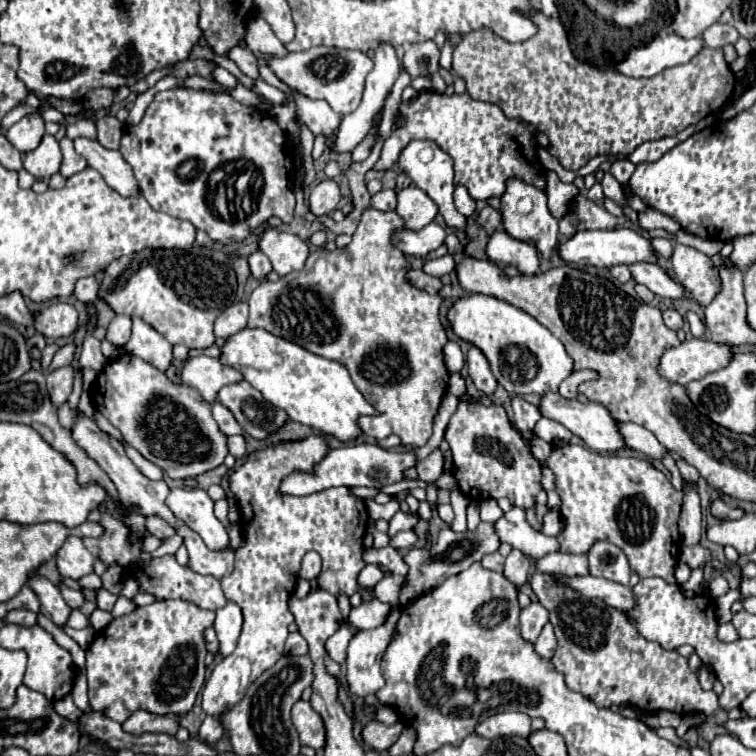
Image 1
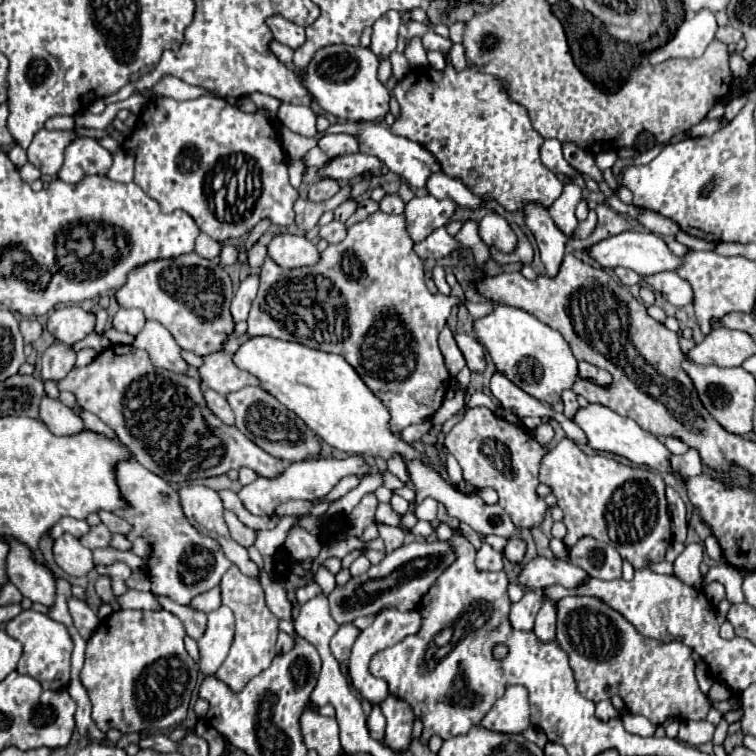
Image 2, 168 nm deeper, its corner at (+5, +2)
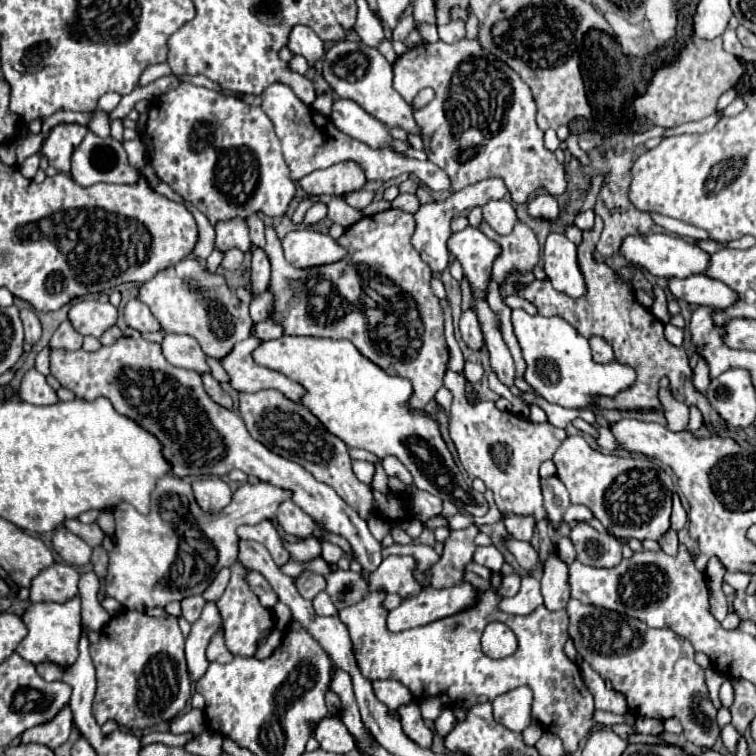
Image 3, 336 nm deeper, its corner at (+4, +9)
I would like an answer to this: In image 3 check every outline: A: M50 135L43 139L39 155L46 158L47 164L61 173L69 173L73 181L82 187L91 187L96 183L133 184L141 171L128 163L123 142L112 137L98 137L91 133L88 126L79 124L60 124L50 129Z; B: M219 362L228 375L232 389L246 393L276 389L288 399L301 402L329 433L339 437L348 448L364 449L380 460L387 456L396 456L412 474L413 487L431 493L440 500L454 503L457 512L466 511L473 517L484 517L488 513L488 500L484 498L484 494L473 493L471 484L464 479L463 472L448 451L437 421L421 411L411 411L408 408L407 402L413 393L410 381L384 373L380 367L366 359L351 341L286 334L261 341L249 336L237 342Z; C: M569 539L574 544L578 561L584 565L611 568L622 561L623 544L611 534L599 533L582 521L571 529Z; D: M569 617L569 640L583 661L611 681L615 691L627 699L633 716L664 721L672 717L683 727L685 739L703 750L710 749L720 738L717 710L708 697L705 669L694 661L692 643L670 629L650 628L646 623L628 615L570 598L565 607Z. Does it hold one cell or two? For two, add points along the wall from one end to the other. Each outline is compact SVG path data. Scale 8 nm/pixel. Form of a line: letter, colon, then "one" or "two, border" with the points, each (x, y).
A: two, border (89, 130), (71, 152), (69, 172)
B: two, border (261, 341), (251, 351), (251, 358), (296, 382), (303, 389), (301, 401)
C: one
D: one

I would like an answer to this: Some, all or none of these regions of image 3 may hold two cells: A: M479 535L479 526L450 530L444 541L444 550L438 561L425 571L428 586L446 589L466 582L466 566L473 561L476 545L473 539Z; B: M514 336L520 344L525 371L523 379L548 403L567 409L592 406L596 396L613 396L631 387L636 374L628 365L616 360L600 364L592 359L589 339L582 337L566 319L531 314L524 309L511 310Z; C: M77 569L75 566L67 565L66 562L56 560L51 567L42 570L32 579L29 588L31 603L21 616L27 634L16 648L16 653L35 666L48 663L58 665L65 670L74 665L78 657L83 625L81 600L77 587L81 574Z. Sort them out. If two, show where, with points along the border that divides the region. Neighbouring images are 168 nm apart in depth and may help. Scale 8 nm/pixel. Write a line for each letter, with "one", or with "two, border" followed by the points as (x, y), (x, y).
A: one
B: one
C: two, border (78, 596), (73, 596), (60, 603), (55, 601), (31, 602)

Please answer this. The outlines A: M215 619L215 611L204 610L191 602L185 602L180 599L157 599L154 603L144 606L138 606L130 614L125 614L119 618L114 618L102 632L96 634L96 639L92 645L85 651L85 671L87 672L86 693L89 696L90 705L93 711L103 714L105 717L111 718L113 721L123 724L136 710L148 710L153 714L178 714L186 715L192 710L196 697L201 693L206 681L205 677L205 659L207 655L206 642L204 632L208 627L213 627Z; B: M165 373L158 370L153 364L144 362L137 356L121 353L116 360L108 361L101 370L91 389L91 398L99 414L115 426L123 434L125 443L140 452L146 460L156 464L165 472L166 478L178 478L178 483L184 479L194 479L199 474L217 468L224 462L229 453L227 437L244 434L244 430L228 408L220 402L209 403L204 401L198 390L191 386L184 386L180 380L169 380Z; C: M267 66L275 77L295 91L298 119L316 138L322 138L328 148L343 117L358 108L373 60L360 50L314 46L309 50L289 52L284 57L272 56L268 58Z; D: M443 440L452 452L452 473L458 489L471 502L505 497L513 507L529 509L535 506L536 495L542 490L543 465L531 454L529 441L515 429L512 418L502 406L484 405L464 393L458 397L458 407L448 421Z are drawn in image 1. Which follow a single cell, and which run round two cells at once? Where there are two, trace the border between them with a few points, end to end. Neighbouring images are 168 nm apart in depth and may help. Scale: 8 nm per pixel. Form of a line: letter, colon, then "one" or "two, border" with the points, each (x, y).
A: one
B: two, border (211, 403), (211, 416), (226, 437)
C: two, border (295, 93), (306, 95), (312, 99), (323, 99), (342, 117)
D: one

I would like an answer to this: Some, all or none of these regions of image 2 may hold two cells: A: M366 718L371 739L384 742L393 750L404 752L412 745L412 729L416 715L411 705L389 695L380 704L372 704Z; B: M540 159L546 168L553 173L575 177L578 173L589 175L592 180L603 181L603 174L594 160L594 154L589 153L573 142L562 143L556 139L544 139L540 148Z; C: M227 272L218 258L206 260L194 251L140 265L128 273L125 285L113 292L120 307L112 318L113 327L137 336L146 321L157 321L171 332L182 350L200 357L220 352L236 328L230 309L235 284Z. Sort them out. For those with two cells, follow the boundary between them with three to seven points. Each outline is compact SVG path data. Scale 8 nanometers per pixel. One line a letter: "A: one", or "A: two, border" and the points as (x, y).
A: two, border (380, 704), (380, 709), (385, 716), (384, 741)
B: two, border (562, 143), (562, 156), (578, 172)
C: two, border (120, 307), (140, 309), (146, 320)

